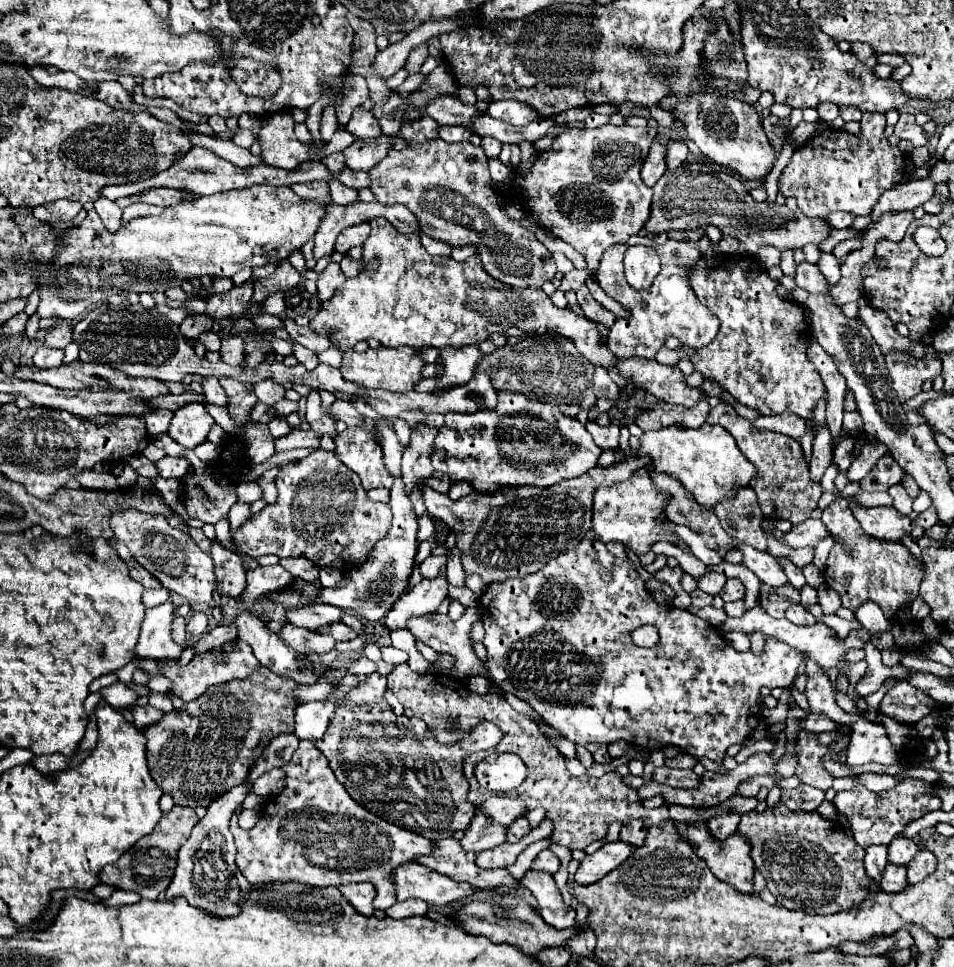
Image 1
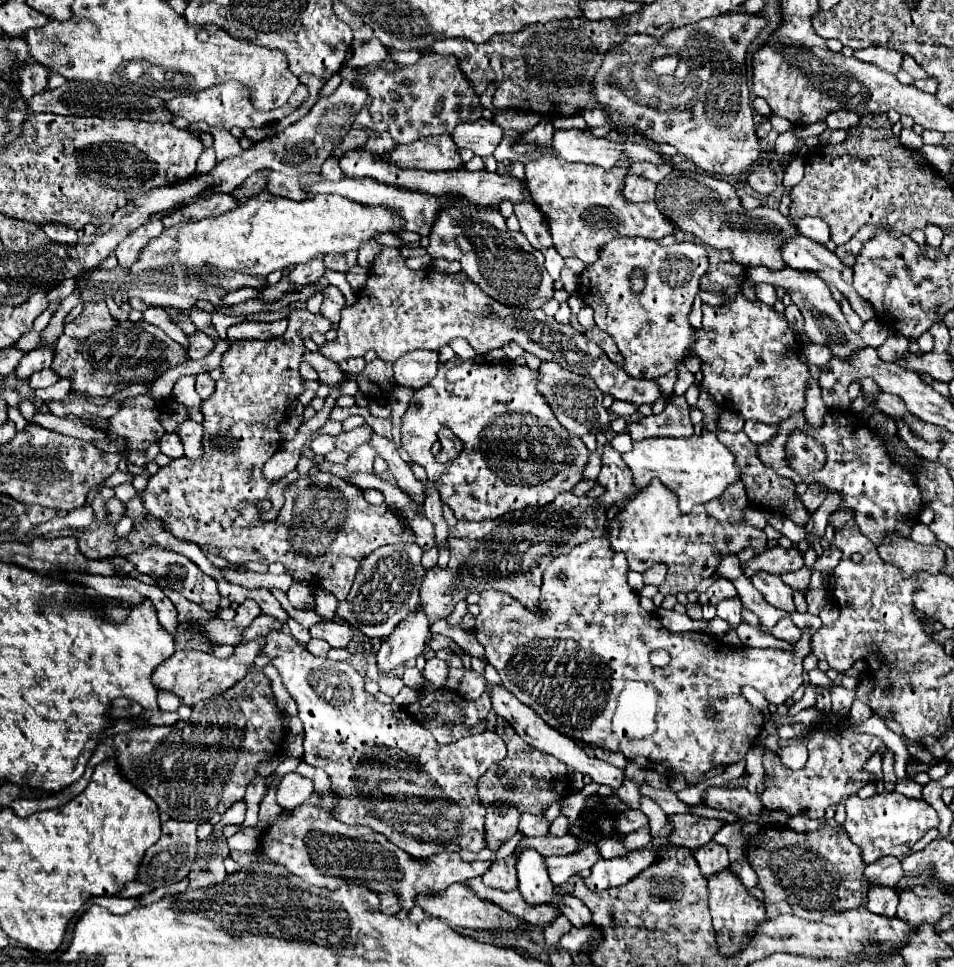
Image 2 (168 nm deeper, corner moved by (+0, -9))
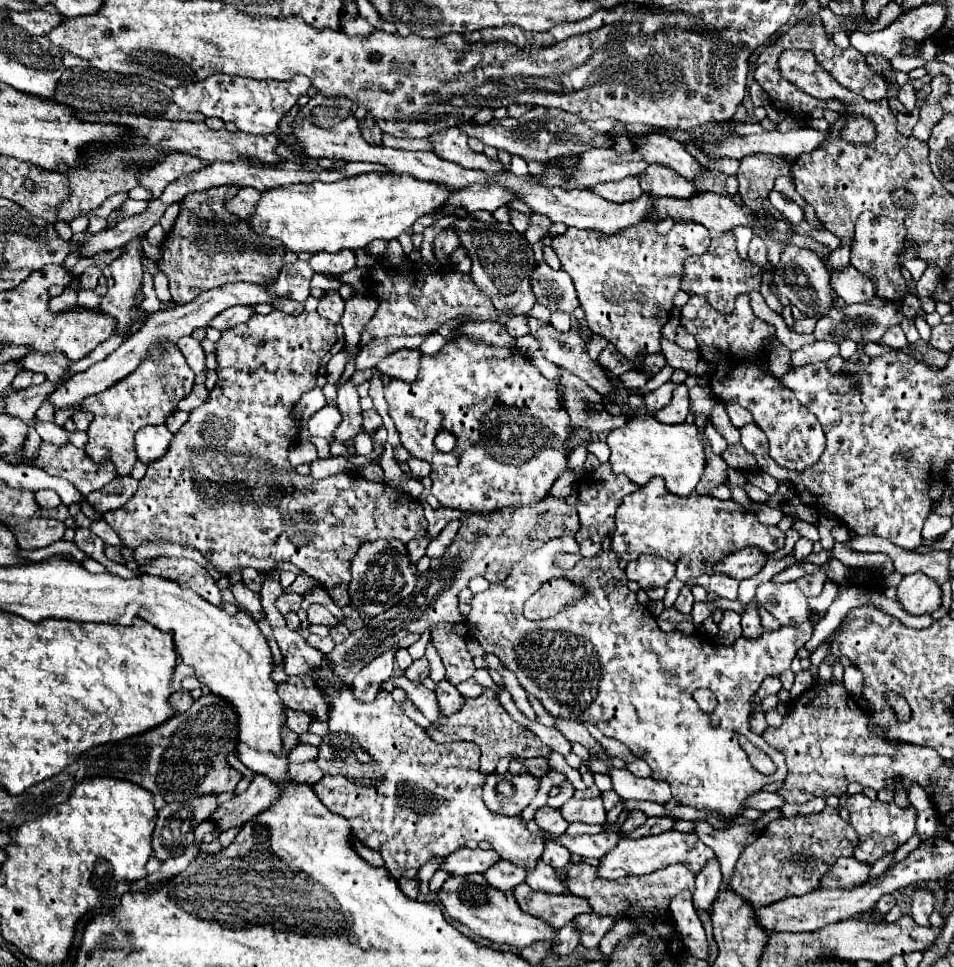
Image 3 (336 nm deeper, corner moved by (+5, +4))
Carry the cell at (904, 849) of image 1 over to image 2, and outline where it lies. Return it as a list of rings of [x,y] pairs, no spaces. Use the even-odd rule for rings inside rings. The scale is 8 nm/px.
[[[884,857],[876,863],[868,865],[864,869],[864,879],[868,885],[884,885],[884,887],[896,887],[902,877],[902,867],[896,857]]]

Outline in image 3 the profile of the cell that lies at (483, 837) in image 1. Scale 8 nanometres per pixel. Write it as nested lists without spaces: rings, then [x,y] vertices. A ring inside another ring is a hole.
[[[489,774],[483,786],[483,800],[495,814],[517,816],[535,798],[537,790],[539,780],[535,780],[531,774]]]

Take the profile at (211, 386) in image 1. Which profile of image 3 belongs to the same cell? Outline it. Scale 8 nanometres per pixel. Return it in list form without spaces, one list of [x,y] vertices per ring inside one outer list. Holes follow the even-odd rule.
[[[185,336],[185,338],[179,338],[179,344],[177,348],[183,352],[189,368],[195,372],[195,374],[201,374],[205,370],[205,352],[199,344],[199,340],[195,340],[193,336]]]

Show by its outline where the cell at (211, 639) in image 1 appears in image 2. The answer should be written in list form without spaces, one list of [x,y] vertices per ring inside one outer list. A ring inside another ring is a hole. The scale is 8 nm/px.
[[[260,615],[252,621],[252,625],[242,633],[242,639],[244,643],[246,641],[252,641],[256,635],[268,635],[270,631],[274,629],[282,629],[284,625],[278,621],[278,619],[272,619],[272,615]]]

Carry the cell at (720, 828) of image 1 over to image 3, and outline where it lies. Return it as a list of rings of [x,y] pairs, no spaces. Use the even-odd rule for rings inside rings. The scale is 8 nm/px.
[[[711,858],[697,874],[697,888],[693,892],[693,904],[697,910],[709,910],[721,884],[721,866],[717,858]]]

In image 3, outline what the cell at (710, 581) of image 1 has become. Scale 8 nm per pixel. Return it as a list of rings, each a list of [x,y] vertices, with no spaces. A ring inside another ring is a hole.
[[[723,572],[709,574],[709,590],[715,592],[717,596],[735,600],[737,598],[737,588],[739,588],[739,582],[735,578],[731,578],[729,574],[723,574]]]

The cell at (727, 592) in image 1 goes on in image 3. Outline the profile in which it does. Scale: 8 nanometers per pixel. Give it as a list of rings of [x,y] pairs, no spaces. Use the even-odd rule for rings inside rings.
[[[725,610],[723,612],[723,620],[719,622],[717,642],[731,644],[739,636],[741,636],[741,616],[737,612],[733,612],[733,610]]]

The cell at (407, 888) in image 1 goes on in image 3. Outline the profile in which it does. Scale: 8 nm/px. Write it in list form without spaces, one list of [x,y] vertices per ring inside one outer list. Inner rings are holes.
[[[469,874],[469,876],[449,876],[443,888],[437,892],[437,900],[443,904],[447,914],[469,926],[477,936],[489,938],[497,944],[511,944],[517,948],[525,948],[537,940],[553,940],[555,930],[547,926],[547,922],[519,910],[511,892],[501,892],[487,886],[483,874]]]

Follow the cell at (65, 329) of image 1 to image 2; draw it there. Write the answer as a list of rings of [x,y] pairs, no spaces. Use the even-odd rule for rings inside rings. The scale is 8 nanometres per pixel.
[[[50,349],[30,351],[30,353],[26,353],[20,359],[20,363],[18,363],[18,367],[16,367],[14,373],[16,373],[18,379],[28,379],[32,373],[36,373],[40,369],[48,369],[50,363],[52,363],[52,359],[54,359],[54,353]]]

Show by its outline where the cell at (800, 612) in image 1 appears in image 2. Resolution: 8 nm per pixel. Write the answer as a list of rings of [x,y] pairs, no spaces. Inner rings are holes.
[[[780,619],[776,625],[774,625],[774,629],[772,629],[772,635],[776,637],[776,639],[780,639],[780,641],[788,641],[788,643],[796,643],[798,639],[800,639],[800,629],[792,623],[792,619]]]

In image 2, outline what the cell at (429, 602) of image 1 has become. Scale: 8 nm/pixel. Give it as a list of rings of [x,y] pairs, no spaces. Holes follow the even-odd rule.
[[[416,609],[392,631],[392,635],[382,639],[378,649],[380,673],[392,673],[398,665],[422,655],[428,639],[430,639],[430,627],[426,615],[424,611]]]

